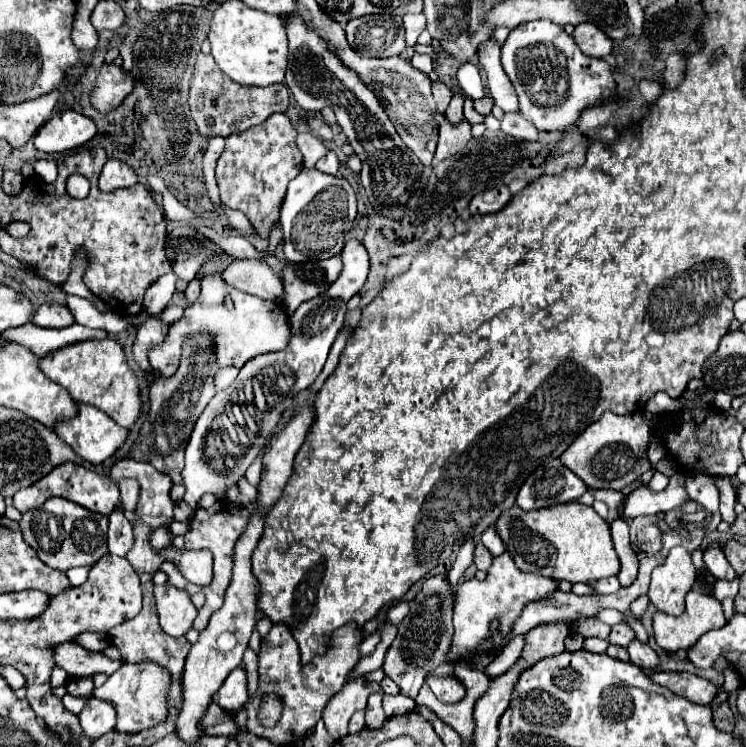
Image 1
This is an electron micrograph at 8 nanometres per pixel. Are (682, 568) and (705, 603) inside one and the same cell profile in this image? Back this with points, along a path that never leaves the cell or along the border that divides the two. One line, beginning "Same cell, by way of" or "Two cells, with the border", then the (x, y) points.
Two cells, with the border (659, 611), (673, 616), (678, 616), (679, 614), (682, 614), (686, 608), (686, 595), (689, 593), (689, 590), (691, 590), (692, 587), (696, 586)

